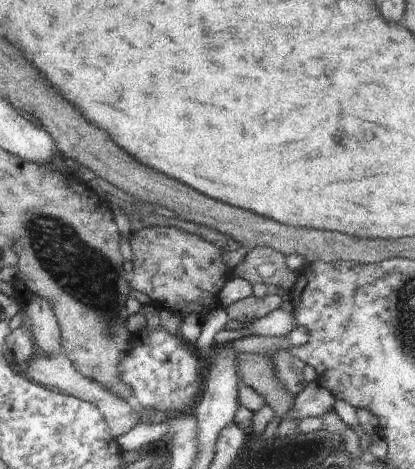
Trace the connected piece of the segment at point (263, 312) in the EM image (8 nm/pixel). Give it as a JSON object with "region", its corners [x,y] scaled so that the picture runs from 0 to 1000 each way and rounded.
{"region":[[[655,608],[636,633],[607,629],[600,635],[554,648],[545,657],[540,655],[540,661],[552,672],[554,682],[607,689],[675,659],[680,652],[677,633],[672,614]]]}

